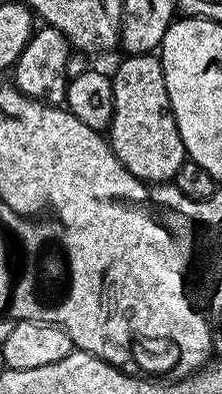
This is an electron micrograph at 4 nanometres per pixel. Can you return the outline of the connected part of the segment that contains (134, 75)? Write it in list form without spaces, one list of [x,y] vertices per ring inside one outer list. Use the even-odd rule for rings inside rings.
[[[128,54],[125,60],[111,73],[112,89],[114,90],[114,114],[108,126],[106,139],[118,162],[134,174],[134,178],[143,180],[145,185],[167,184],[175,181],[178,170],[184,164],[186,153],[176,119],[170,106],[170,98],[166,90],[166,78],[162,70],[162,62],[156,54]]]

